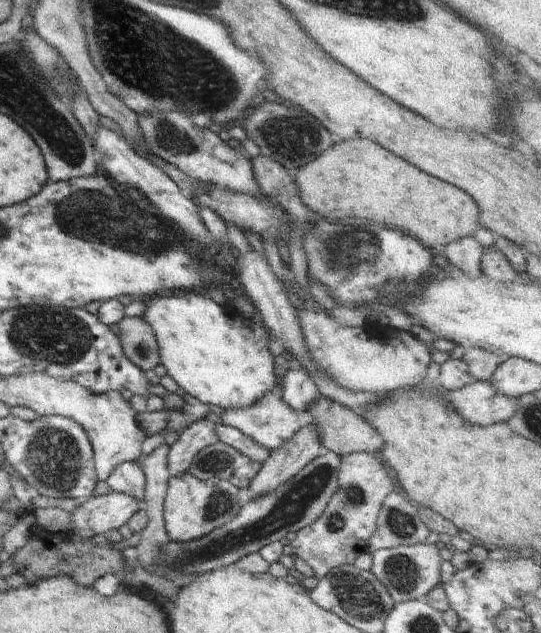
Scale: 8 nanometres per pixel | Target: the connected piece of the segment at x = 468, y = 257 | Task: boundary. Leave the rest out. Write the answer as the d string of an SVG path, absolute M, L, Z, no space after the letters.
M474 237L459 238L447 244L442 250L447 257L447 260L451 263L454 271L463 272L465 276L481 276L481 258L486 248L481 243L477 242Z

